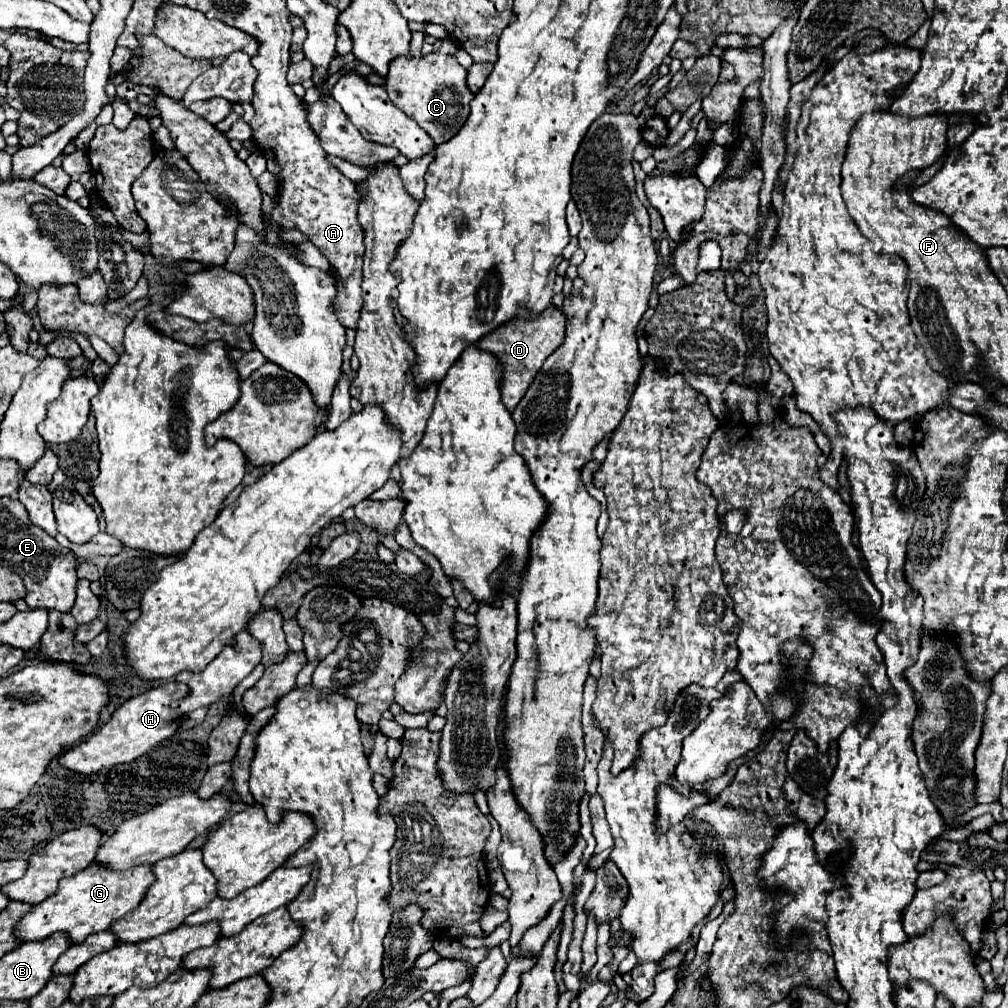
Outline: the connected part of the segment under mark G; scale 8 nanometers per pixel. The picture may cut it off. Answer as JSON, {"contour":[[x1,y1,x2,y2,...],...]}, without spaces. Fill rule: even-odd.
{"contour":[[90,864,86,870,74,876,62,878,58,892,46,898,44,902,32,906,30,912,22,916,20,922,14,926,16,928,14,932,18,932,18,940,20,942,44,940,54,932,64,932,70,944,80,944,90,934,108,930,112,922,116,922,118,918,122,918,142,902,144,892,154,880,154,874,150,872,150,868,152,868,150,864,144,864,130,870,114,872,108,868,104,870,104,866]]}

